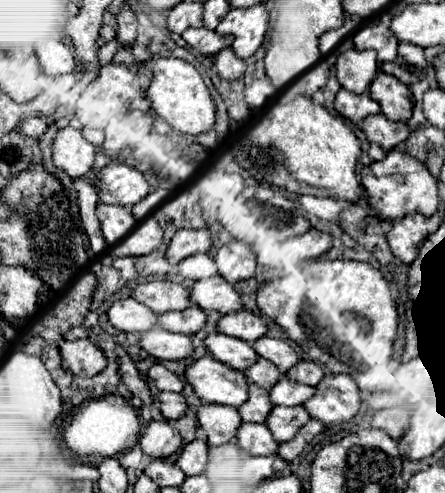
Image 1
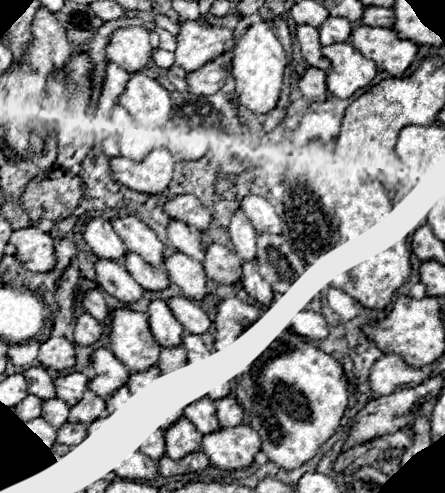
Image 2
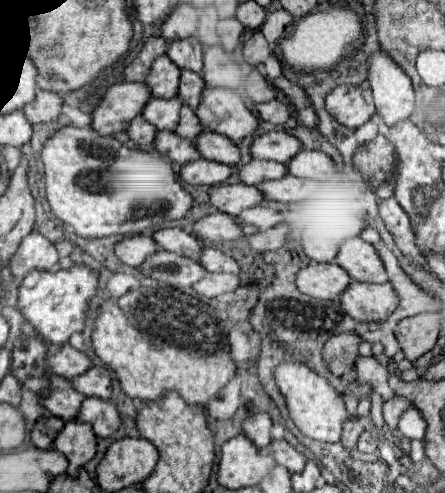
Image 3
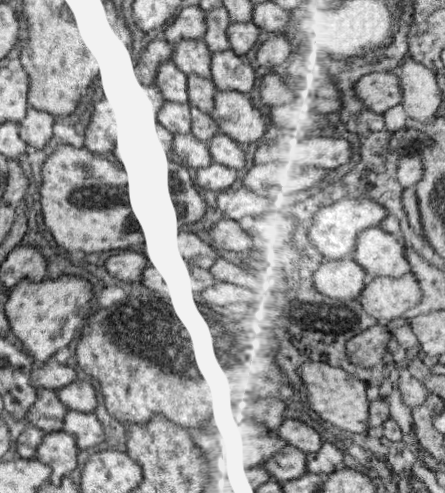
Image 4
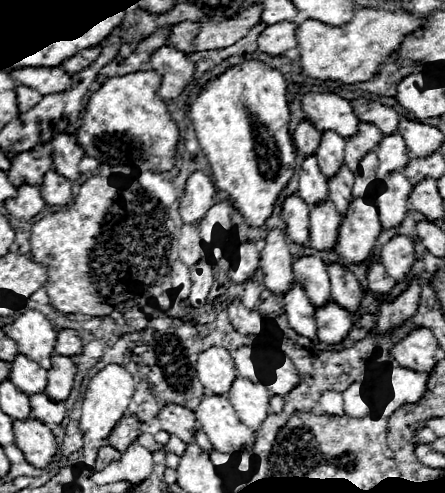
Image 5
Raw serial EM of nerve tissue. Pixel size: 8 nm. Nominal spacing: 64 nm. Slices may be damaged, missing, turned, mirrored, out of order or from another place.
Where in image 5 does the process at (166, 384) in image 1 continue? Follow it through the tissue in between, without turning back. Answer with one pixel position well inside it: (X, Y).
(380, 284)

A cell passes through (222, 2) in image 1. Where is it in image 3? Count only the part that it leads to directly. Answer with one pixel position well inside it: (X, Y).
(278, 484)

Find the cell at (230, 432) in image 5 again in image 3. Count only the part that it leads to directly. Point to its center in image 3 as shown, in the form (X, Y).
(363, 302)

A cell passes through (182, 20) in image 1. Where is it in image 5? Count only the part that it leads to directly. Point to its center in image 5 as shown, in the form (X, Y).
(43, 408)

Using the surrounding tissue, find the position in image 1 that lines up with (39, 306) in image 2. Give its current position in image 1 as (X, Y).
(113, 407)

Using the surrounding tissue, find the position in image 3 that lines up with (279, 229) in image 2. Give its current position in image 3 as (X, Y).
(190, 289)

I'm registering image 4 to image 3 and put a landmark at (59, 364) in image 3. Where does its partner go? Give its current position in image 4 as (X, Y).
(40, 378)

